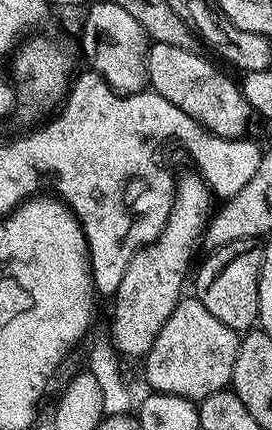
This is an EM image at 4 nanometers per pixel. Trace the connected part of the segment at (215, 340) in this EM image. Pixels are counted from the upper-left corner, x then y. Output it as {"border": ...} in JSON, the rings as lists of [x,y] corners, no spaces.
{"border":[[[182,297],[143,359],[148,389],[190,400],[200,400],[226,389],[233,380],[238,341],[238,331],[215,320],[197,297]]]}

